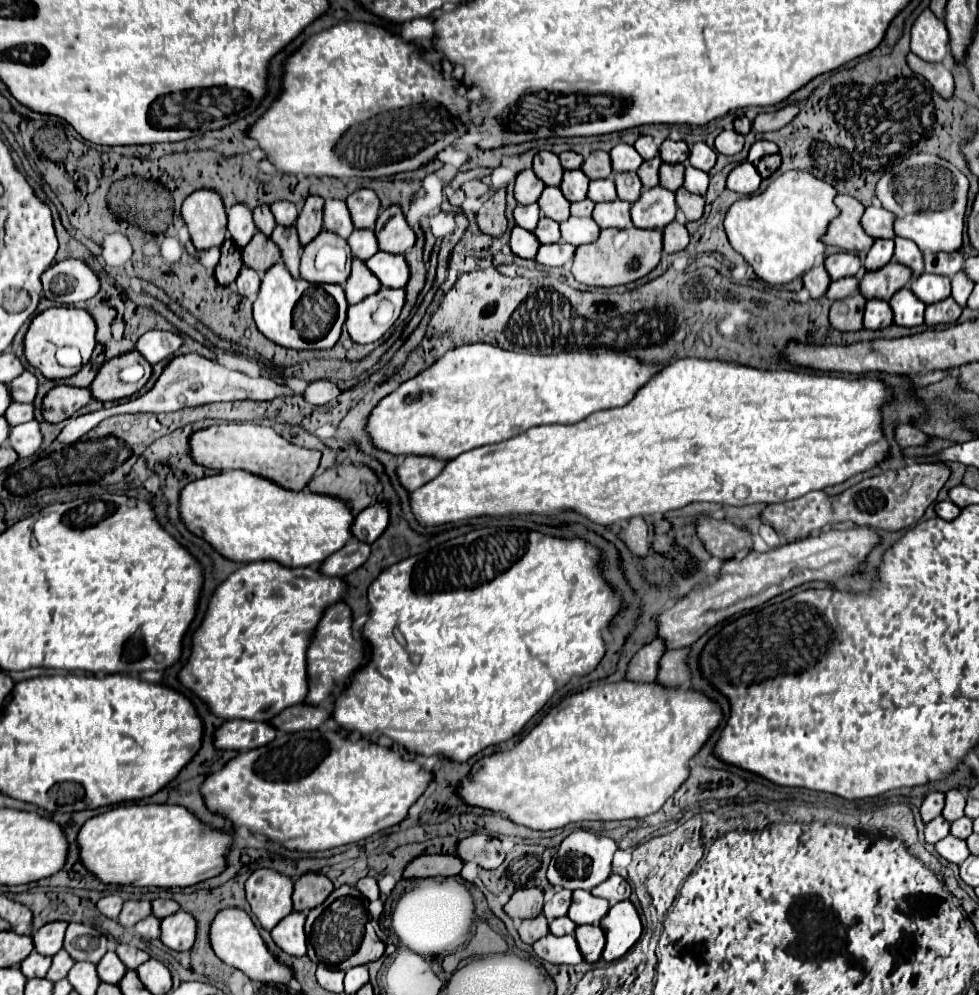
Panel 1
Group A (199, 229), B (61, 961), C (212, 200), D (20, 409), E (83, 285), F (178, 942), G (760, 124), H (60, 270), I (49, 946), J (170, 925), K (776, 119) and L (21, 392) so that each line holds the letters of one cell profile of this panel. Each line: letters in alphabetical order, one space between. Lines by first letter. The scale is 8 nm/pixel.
A C
B
D
E H
F J
G K
I
L

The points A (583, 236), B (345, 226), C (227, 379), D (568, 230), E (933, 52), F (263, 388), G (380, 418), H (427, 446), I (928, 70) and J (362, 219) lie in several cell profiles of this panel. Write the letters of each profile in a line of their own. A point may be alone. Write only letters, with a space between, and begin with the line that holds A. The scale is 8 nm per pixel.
A D
B
C F
E
G H
I
J

